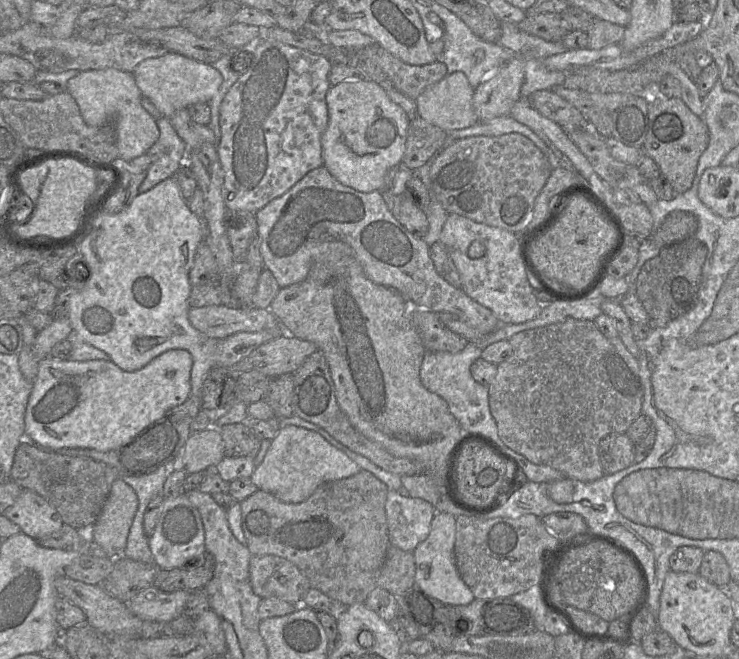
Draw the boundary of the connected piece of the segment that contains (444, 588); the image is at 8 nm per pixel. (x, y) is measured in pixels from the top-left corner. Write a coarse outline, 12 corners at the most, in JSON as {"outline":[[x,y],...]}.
{"outline":[[436,512],[414,549],[415,586],[450,606],[474,594],[455,560],[455,520]]}

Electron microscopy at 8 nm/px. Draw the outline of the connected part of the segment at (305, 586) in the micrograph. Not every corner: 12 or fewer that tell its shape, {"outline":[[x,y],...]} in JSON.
{"outline":[[252,555],[252,589],[300,605],[311,587],[293,563]]}

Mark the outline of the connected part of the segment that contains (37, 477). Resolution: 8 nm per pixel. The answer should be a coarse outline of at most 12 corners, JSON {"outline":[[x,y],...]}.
{"outline":[[27,439],[10,480],[75,529],[96,522],[117,470]]}

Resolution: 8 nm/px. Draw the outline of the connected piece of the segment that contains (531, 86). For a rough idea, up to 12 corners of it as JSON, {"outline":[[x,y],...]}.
{"outline":[[525,58],[520,98],[564,85],[567,72]]}

